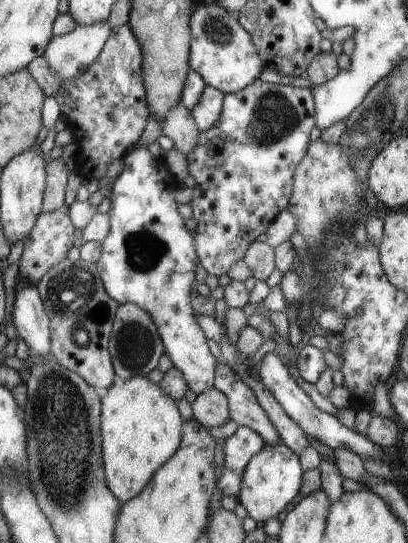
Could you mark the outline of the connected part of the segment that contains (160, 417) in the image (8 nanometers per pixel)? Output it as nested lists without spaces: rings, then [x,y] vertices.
[[[143,376],[128,377],[118,385],[110,384],[103,396],[100,414],[102,415],[100,434],[103,437],[104,474],[108,474],[108,486],[112,486],[112,494],[115,494],[120,502],[130,501],[150,481],[152,473],[178,449],[180,442],[178,430],[183,422],[178,416],[172,397],[164,394],[157,384],[150,384]]]

